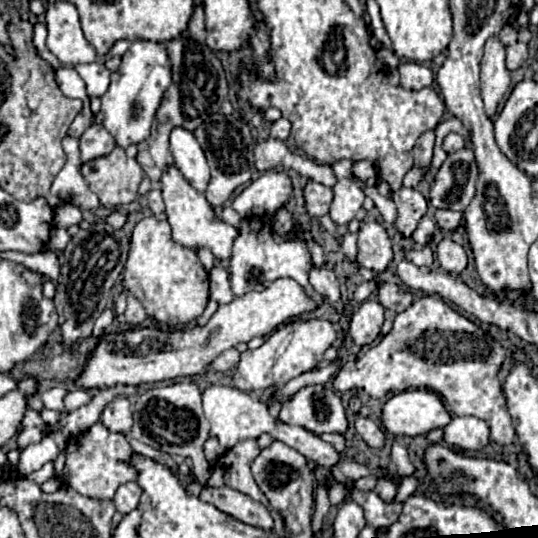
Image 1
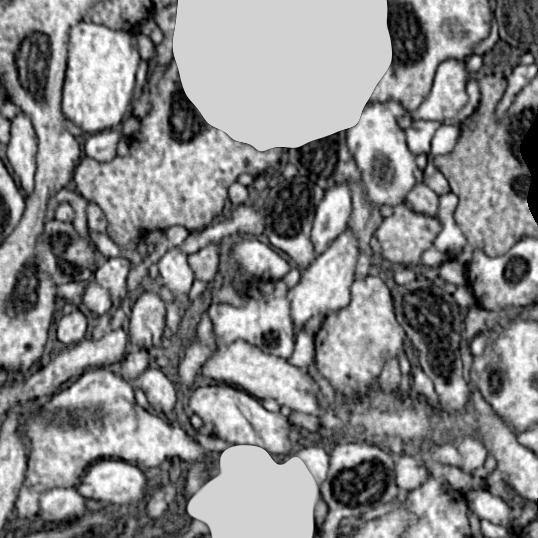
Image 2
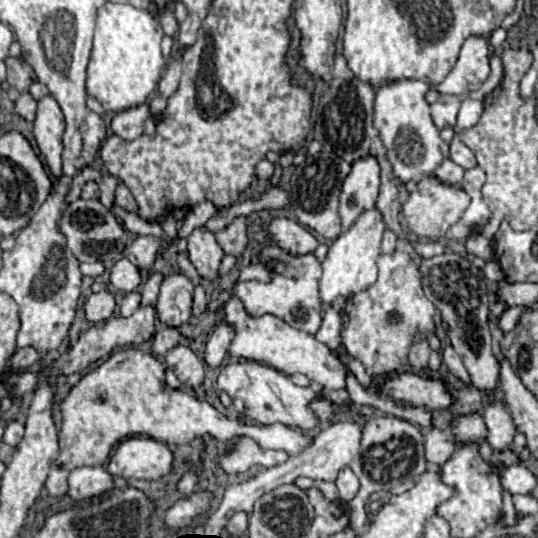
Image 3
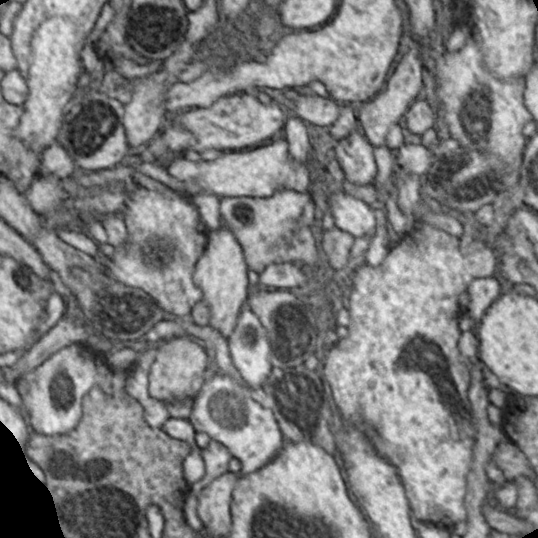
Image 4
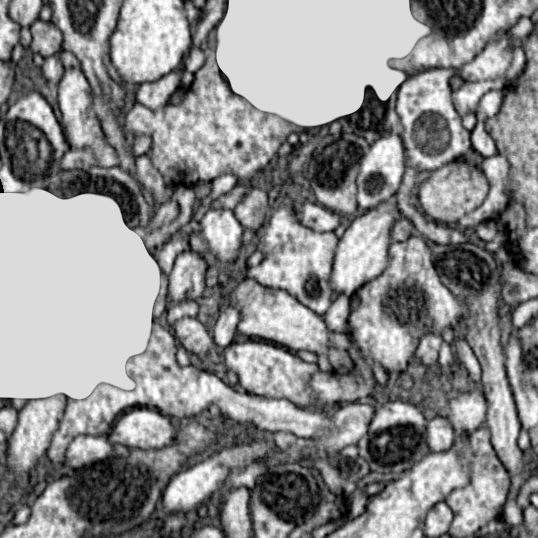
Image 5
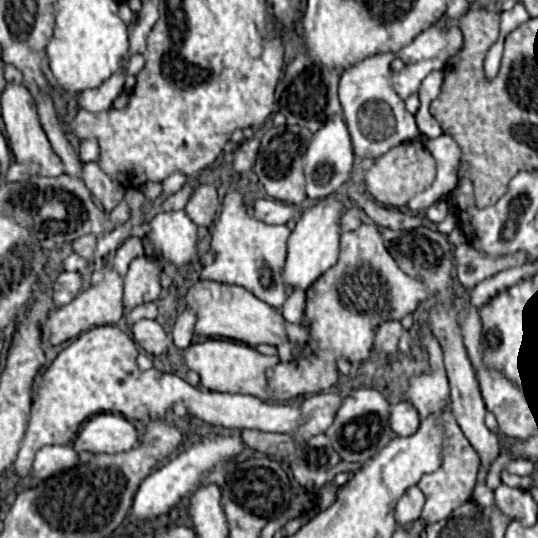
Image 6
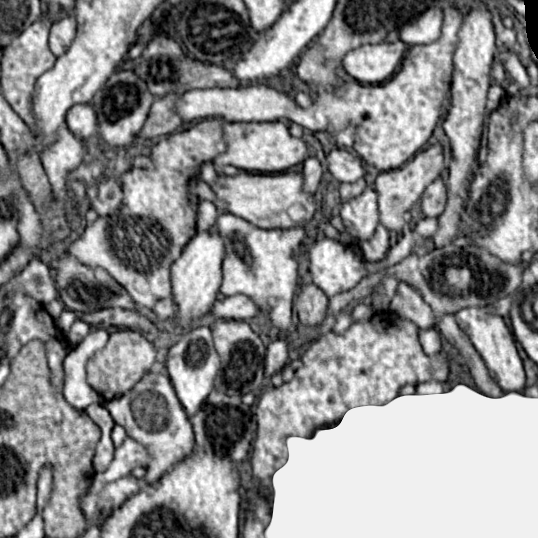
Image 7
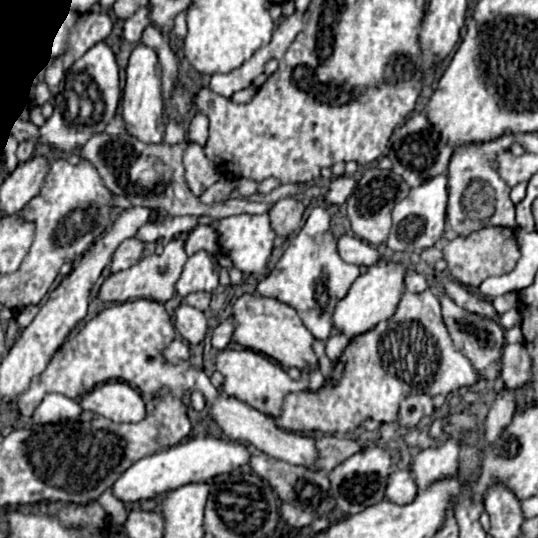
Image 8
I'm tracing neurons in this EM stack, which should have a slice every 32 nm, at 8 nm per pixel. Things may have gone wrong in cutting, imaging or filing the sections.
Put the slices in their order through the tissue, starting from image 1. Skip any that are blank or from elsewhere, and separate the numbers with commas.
1, 2, 3, 4, 5, 6, 7, 8

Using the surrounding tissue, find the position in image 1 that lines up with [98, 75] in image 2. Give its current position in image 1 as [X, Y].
[415, 4]

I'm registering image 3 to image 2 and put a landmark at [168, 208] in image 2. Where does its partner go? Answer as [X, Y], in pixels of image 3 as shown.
[195, 186]

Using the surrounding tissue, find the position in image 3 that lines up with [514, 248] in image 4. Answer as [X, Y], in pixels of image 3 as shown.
[81, 146]

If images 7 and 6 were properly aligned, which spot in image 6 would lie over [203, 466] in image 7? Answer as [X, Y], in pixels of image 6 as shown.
[333, 59]

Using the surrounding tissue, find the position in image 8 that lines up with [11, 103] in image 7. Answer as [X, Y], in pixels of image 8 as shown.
[457, 536]

